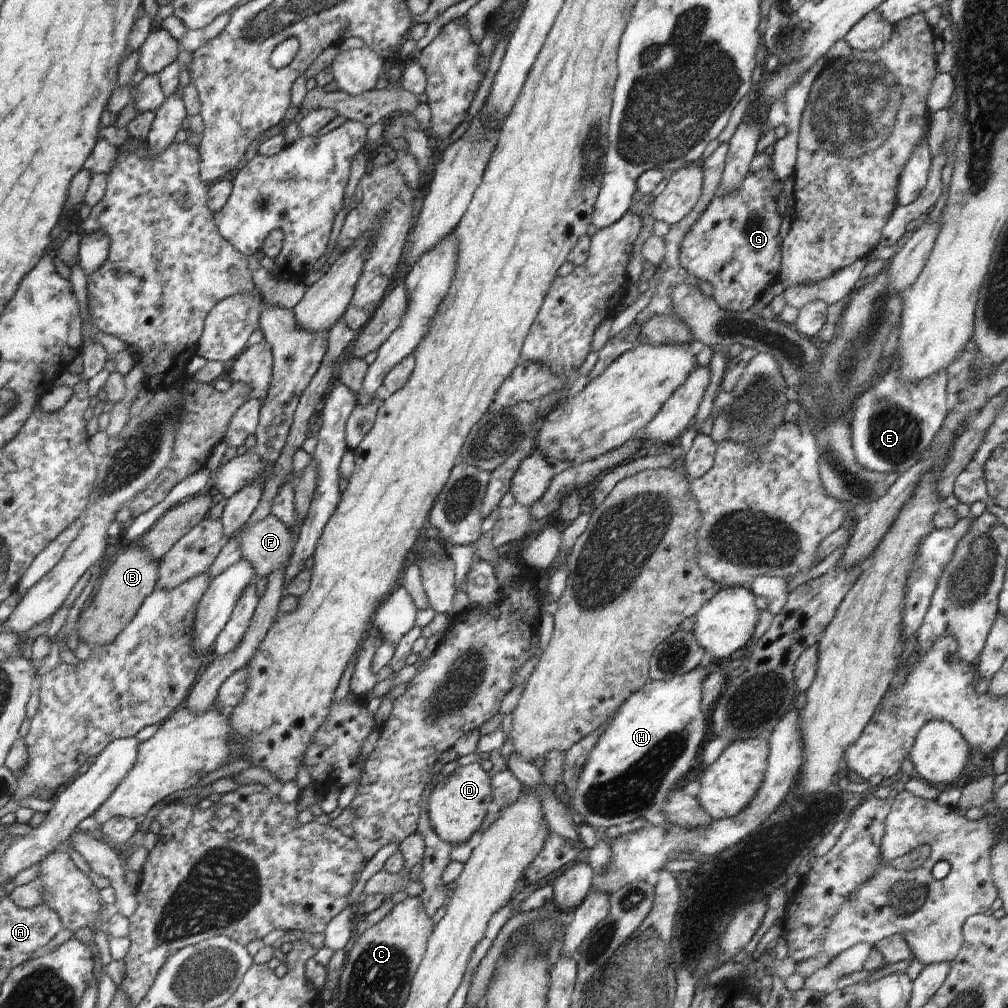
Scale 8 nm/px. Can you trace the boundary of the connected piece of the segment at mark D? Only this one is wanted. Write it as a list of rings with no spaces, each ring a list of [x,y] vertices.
[[[470,763],[457,768],[446,779],[439,777],[437,781],[427,804],[429,823],[443,841],[454,845],[466,843],[488,814],[488,804],[493,800],[491,778],[479,763]]]

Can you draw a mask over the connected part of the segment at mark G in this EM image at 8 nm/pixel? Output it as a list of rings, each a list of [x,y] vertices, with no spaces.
[[[762,151],[754,155],[749,171],[731,193],[718,189],[703,213],[684,233],[679,246],[681,265],[698,279],[711,284],[712,298],[720,308],[732,312],[745,311],[764,293],[766,286],[777,282],[781,269],[783,237],[779,233],[783,217],[778,213],[778,203],[770,193],[777,176],[772,171],[771,156]]]

